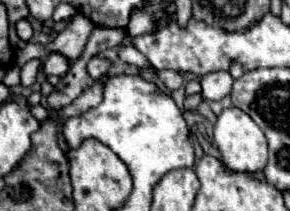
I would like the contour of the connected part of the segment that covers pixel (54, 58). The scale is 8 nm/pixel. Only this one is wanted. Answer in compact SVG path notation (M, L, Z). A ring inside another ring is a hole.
M50 52L46 58L44 58L44 64L42 64L42 72L46 76L54 74L54 76L64 76L70 68L70 62L66 60L66 56L62 56L60 52Z

